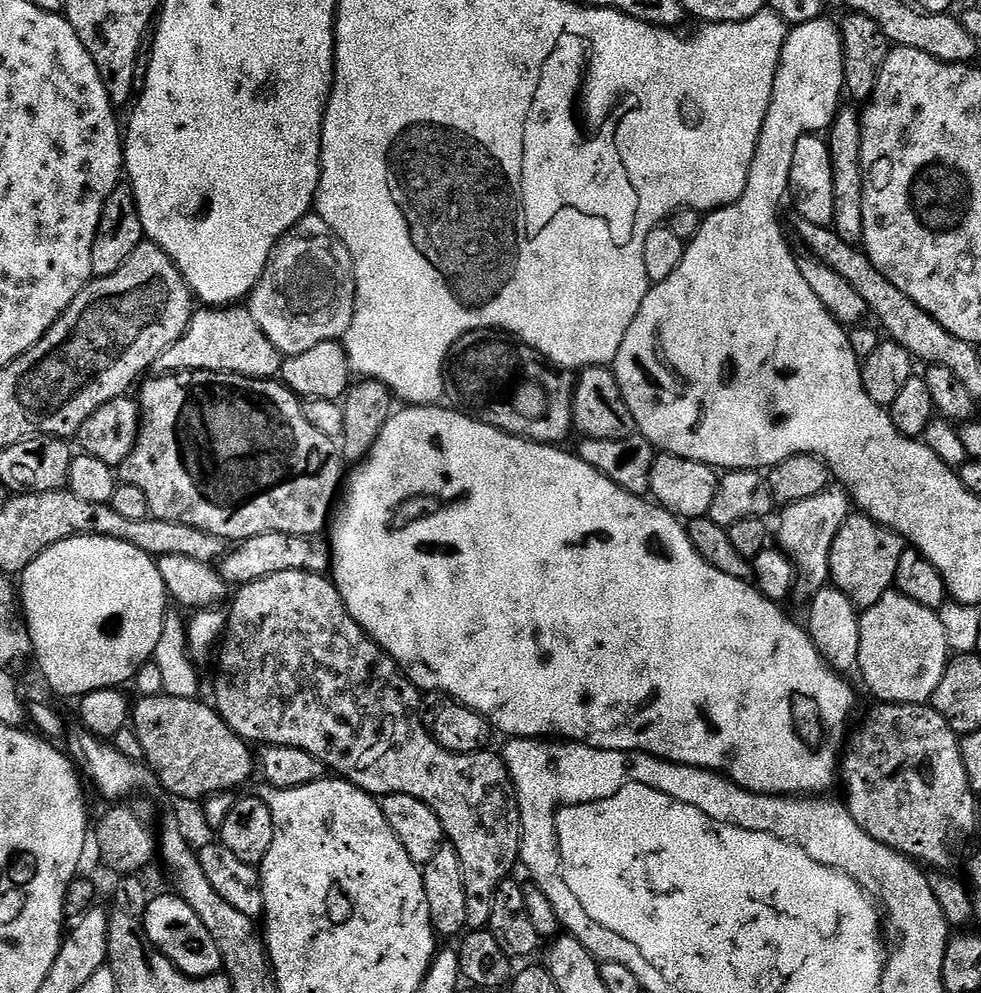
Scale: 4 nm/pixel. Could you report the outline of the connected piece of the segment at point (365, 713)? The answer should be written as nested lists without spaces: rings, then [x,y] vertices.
[[[290,570],[289,572],[279,572],[278,574],[270,574],[266,578],[261,580],[255,580],[249,584],[239,585],[235,589],[234,595],[231,597],[230,605],[232,609],[227,609],[226,612],[226,627],[222,637],[222,643],[218,648],[218,656],[220,652],[220,665],[216,668],[216,700],[214,699],[214,707],[220,716],[230,726],[230,730],[234,730],[239,734],[243,740],[247,740],[256,746],[267,746],[269,744],[277,744],[278,746],[294,746],[298,750],[306,750],[310,754],[314,754],[314,758],[318,758],[324,763],[325,769],[334,771],[333,773],[339,774],[343,779],[350,781],[351,784],[356,785],[357,788],[361,788],[363,792],[367,792],[377,798],[383,798],[390,794],[410,794],[414,798],[418,798],[422,802],[426,802],[426,806],[430,806],[430,810],[434,810],[434,814],[438,814],[438,822],[442,822],[444,827],[444,834],[447,843],[451,848],[458,854],[458,858],[462,862],[462,878],[466,882],[466,918],[468,919],[468,928],[472,930],[484,930],[487,929],[488,923],[490,922],[490,910],[494,903],[494,894],[498,890],[498,886],[503,880],[509,879],[513,875],[512,872],[515,868],[518,868],[520,864],[520,822],[518,819],[518,805],[516,797],[514,795],[514,789],[512,786],[512,779],[508,773],[507,766],[504,765],[503,755],[497,754],[496,756],[492,753],[492,750],[485,750],[483,752],[451,752],[446,750],[441,744],[436,741],[430,733],[424,729],[424,721],[419,715],[412,716],[411,708],[418,704],[418,689],[416,685],[408,681],[407,676],[404,675],[400,670],[400,665],[395,660],[391,660],[388,654],[379,648],[373,640],[371,640],[362,630],[362,626],[358,626],[358,622],[354,619],[346,610],[346,606],[342,602],[340,592],[336,589],[336,585],[332,583],[331,579],[327,575],[318,572],[299,572],[298,570]]]

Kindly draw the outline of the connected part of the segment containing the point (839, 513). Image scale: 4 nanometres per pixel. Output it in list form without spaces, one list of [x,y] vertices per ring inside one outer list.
[[[829,486],[810,498],[802,498],[795,500],[793,504],[783,505],[779,512],[780,521],[777,522],[776,528],[774,524],[774,540],[796,569],[795,595],[797,597],[800,595],[801,601],[807,602],[829,583],[830,546],[834,546],[838,530],[842,530],[842,526],[848,521],[850,497],[843,487]]]

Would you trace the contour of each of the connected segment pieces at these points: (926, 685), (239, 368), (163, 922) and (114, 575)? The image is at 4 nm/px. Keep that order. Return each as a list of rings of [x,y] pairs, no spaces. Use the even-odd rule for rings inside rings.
[[[889,590],[874,606],[863,609],[860,618],[860,663],[859,675],[864,675],[868,688],[880,702],[890,704],[928,704],[950,659],[945,631],[939,615],[926,606],[918,606],[901,592]]]
[[[204,306],[193,311],[192,320],[182,338],[178,338],[178,342],[174,342],[170,350],[162,350],[154,368],[160,374],[225,372],[249,376],[255,380],[271,380],[279,377],[281,363],[279,350],[274,346],[274,342],[270,342],[270,338],[266,338],[266,334],[262,334],[258,322],[254,322],[247,307]]]
[[[179,894],[172,896],[153,895],[144,911],[142,923],[144,934],[149,944],[162,953],[176,969],[187,976],[214,976],[221,971],[218,946],[214,946],[214,938],[210,938],[210,930],[186,906]]]
[[[71,536],[68,540],[50,546],[43,554],[22,573],[18,580],[18,600],[22,605],[24,623],[28,626],[28,633],[32,639],[34,660],[40,663],[40,672],[44,680],[60,696],[74,696],[81,698],[92,691],[103,688],[119,689],[124,683],[135,681],[138,670],[149,663],[155,654],[155,647],[162,636],[163,622],[170,612],[170,597],[166,586],[162,582],[162,574],[158,570],[156,560],[142,550],[130,546],[126,542],[118,542],[114,538],[105,536]]]

